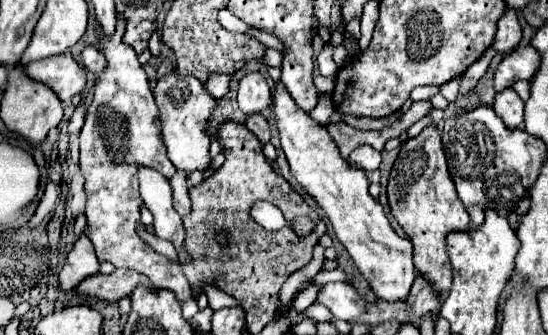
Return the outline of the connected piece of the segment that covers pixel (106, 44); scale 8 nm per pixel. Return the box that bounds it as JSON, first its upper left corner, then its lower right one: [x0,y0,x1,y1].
[79,16,191,302]

